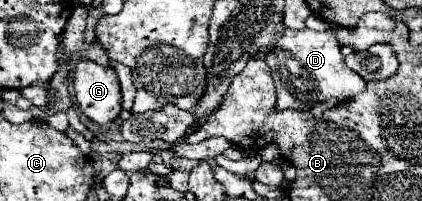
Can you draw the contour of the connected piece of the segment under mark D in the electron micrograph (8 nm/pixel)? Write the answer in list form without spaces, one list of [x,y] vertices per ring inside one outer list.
[[[287,28],[265,56],[265,62],[271,68],[277,88],[277,110],[311,110],[315,102],[325,102],[333,96],[339,104],[347,104],[367,86],[367,82],[345,64],[345,56],[341,54],[339,42],[331,30],[315,32],[309,28]]]

